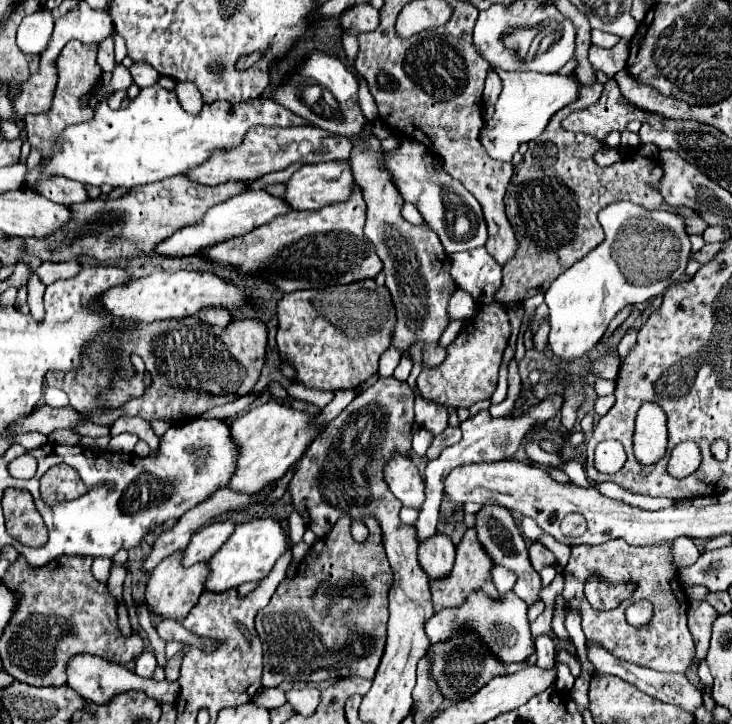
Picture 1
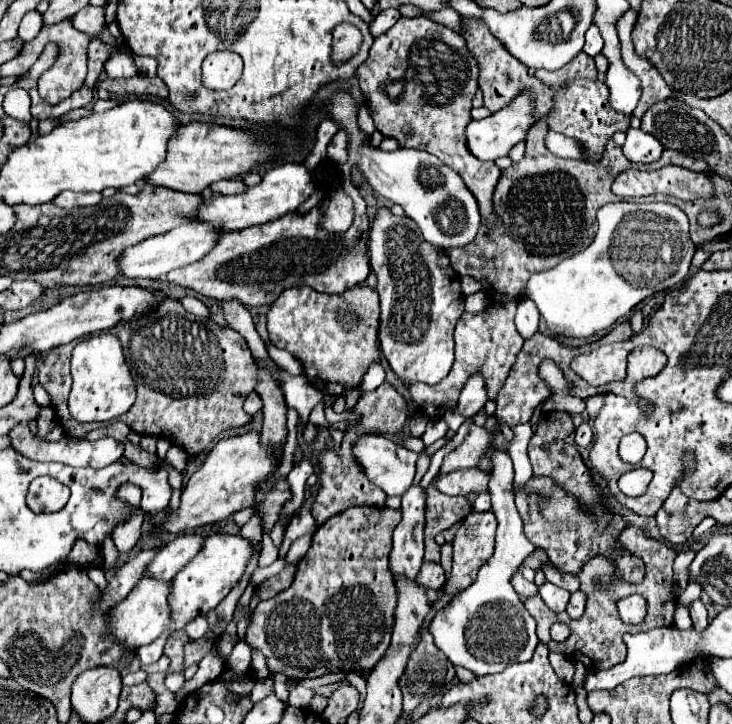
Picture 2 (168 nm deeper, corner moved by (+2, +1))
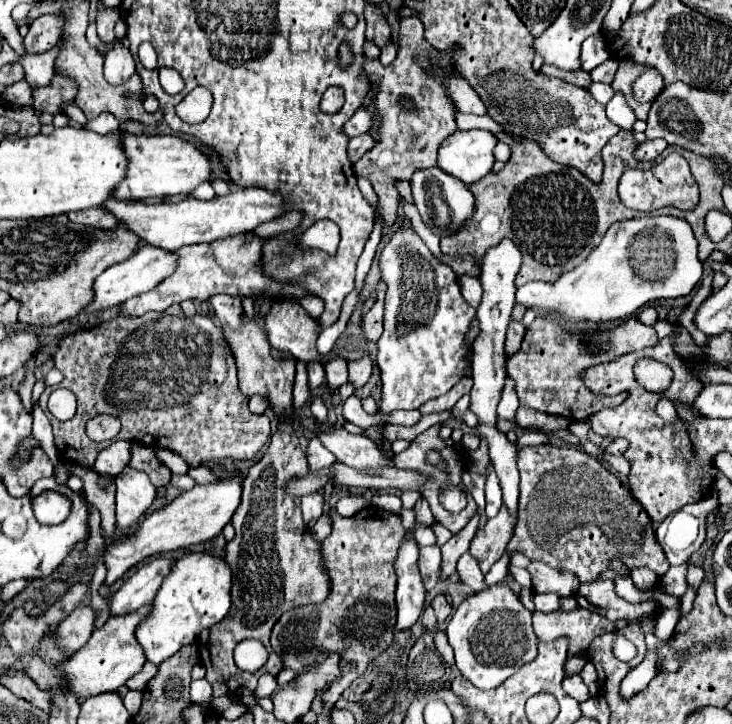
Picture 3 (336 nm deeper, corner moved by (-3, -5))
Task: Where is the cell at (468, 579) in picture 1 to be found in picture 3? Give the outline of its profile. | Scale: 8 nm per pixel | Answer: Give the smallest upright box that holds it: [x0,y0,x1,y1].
[469,508,515,574]

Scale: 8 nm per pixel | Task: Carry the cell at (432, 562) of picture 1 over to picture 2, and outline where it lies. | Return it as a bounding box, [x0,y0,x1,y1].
[418,562,446,590]

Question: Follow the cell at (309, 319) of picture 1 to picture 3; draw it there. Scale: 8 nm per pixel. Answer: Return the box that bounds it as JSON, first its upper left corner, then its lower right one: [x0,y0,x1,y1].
[265,300,341,364]

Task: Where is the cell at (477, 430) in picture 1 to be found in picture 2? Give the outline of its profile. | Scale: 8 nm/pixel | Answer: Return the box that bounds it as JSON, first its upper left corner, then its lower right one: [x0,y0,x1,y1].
[390,484,426,582]

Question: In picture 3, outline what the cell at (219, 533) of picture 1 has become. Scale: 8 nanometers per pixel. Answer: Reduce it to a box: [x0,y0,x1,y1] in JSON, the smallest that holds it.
[109,558,175,614]

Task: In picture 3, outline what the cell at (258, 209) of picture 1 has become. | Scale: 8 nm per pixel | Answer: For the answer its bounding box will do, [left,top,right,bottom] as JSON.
[89,244,179,310]

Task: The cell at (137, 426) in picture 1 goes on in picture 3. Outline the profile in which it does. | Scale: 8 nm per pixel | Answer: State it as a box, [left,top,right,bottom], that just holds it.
[187,466,215,484]

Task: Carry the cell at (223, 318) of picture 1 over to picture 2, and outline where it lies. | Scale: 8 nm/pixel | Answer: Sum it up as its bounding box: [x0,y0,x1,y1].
[180,296,210,318]

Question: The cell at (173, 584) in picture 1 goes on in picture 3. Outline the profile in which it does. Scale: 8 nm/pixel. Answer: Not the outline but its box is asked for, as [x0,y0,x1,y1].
[63,604,151,700]

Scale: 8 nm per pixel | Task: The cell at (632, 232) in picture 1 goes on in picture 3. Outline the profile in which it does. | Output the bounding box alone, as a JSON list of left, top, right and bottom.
[517,216,701,324]

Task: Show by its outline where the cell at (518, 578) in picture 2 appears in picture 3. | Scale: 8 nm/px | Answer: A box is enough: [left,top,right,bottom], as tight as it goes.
[533,594,559,610]

